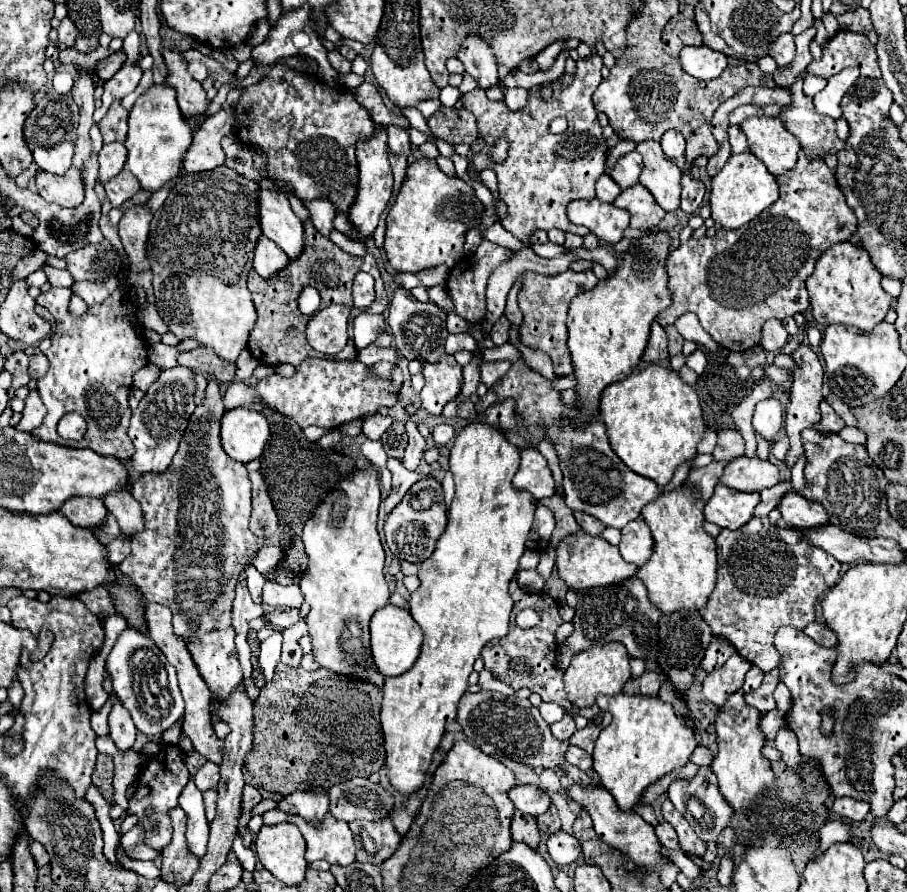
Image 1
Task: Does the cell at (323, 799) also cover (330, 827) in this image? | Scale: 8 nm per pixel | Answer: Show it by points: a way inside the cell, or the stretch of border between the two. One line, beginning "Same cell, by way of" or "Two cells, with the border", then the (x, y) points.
Two cells, with the border (278, 807), (291, 814), (300, 814), (300, 817), (303, 817), (305, 820), (314, 822), (323, 821), (323, 818), (330, 813)

